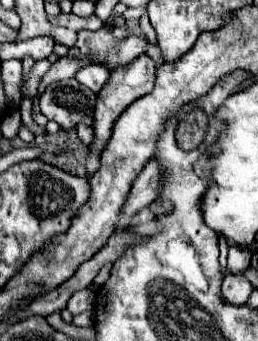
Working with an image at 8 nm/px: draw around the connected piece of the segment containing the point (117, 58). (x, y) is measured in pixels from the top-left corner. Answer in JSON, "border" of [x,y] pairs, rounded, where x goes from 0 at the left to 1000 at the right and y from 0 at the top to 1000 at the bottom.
{"border":[[[407,65],[391,88],[376,94],[306,94],[298,129],[267,141],[267,164],[360,164],[422,205],[446,205],[477,188],[516,182],[531,164],[547,164],[570,141],[562,111],[547,106],[492,106],[492,111],[446,111],[438,106],[438,70]]]}

